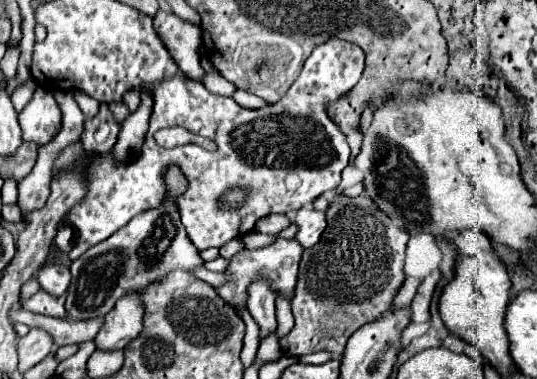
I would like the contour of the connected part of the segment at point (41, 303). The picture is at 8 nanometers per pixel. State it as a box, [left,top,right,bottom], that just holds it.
[24,294,68,318]

